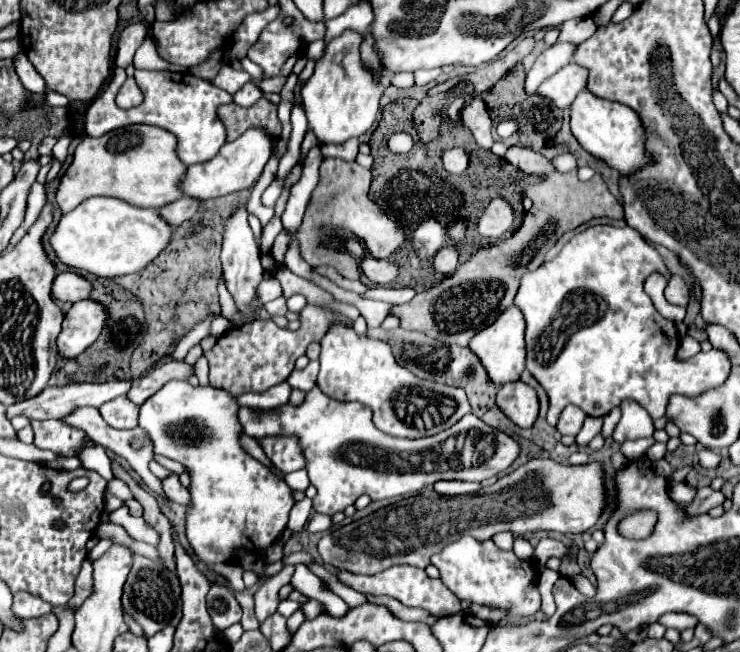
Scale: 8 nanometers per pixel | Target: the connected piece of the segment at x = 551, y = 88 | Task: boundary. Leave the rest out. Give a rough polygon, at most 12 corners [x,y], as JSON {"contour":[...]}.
{"contour":[[572,61],[536,93],[566,109],[586,89],[588,71]]}

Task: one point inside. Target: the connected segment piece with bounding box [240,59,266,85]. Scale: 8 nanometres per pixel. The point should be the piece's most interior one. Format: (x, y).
(256, 73)

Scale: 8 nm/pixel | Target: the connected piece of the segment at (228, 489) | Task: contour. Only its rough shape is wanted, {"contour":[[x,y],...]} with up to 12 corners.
{"contour":[[170,381],[140,407],[190,473],[186,539],[206,565],[266,551],[306,491],[240,445],[238,401]]}

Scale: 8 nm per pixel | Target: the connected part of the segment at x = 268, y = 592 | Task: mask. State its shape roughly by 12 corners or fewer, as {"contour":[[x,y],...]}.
{"contour":[[292,565],[270,577],[256,593],[256,619],[278,609],[278,589],[290,583]]}

